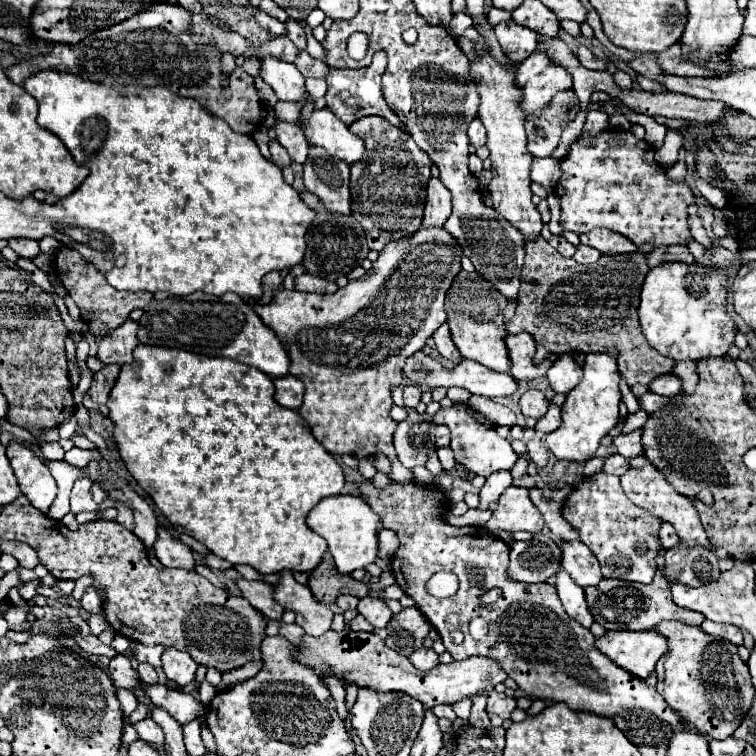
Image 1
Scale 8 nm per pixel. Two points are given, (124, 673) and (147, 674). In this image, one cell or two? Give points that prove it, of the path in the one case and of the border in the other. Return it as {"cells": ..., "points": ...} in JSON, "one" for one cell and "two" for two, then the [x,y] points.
{"cells":"two","points":[[136,665],[135,670],[138,672],[138,675],[140,676],[140,679],[143,681],[144,685]]}

